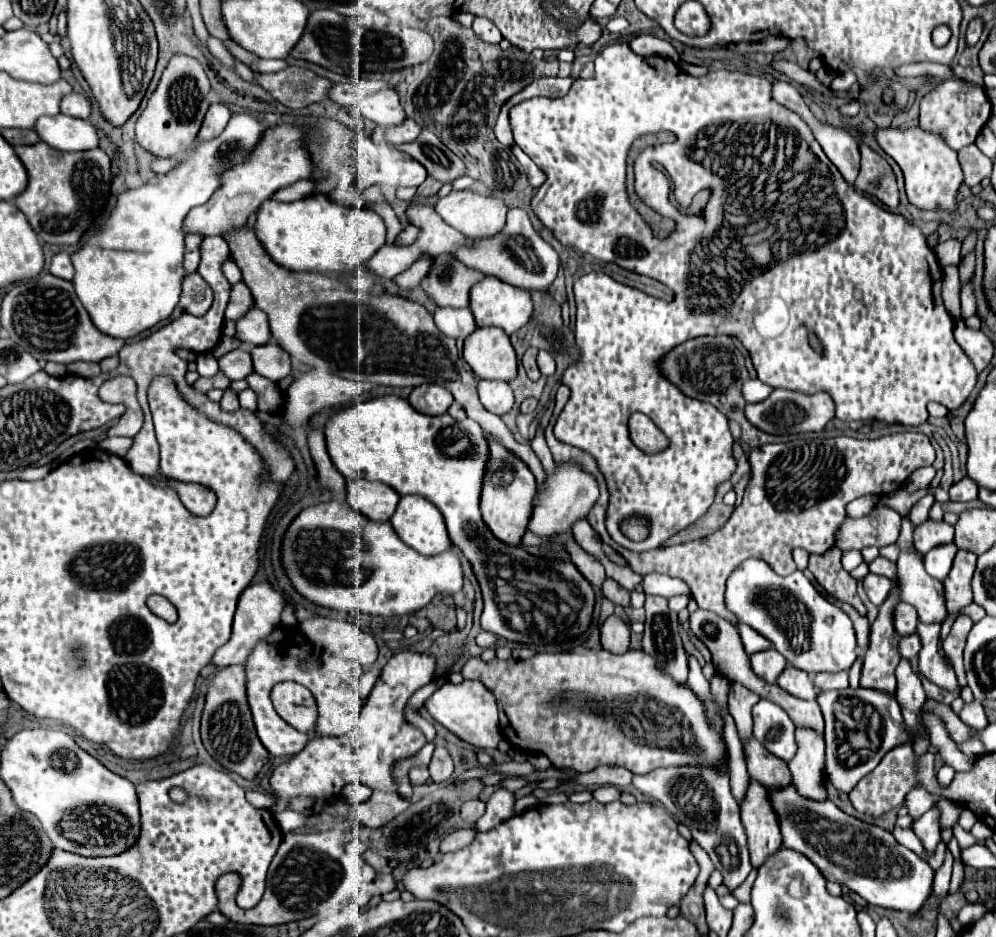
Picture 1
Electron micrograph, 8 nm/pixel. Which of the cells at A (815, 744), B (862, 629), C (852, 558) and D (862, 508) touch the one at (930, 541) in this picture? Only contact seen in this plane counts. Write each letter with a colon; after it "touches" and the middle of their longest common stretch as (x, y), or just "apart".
A: apart
B: apart
C: apart
D: apart

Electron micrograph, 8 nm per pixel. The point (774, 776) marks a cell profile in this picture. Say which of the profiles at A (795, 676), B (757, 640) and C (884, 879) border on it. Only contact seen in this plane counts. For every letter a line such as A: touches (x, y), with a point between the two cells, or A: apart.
A: apart
B: apart
C: touches (780, 788)

